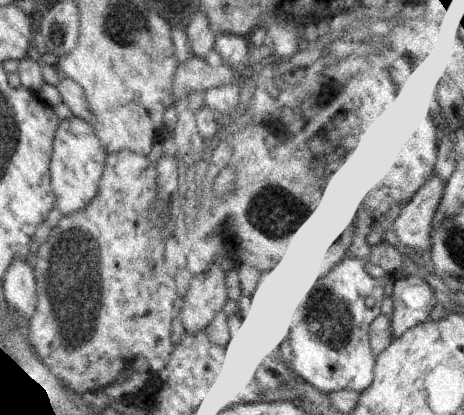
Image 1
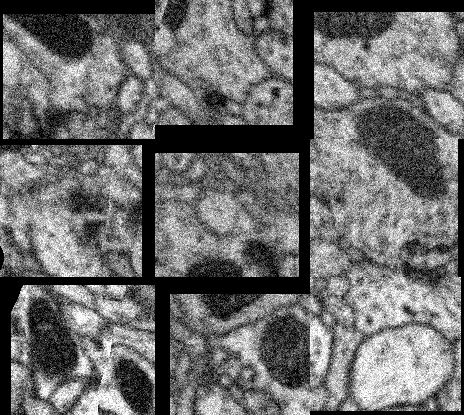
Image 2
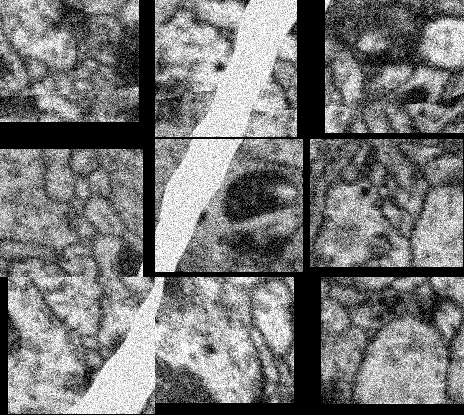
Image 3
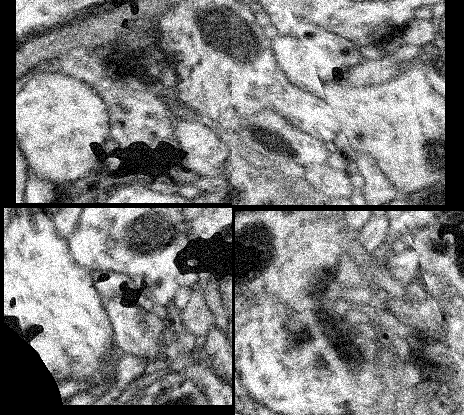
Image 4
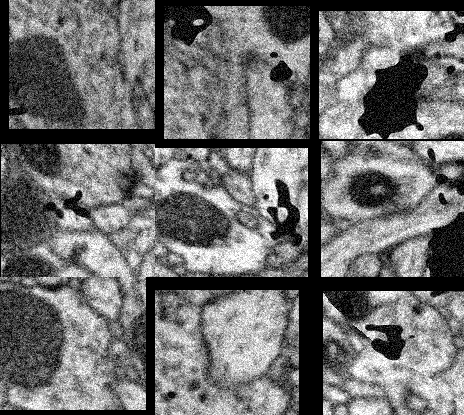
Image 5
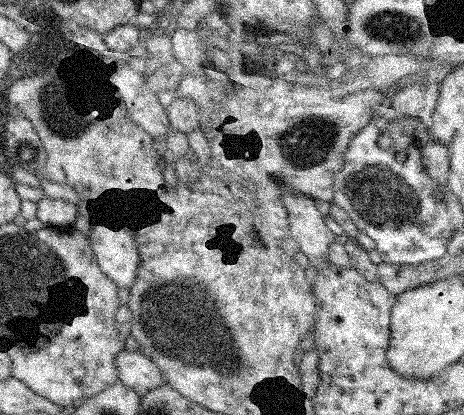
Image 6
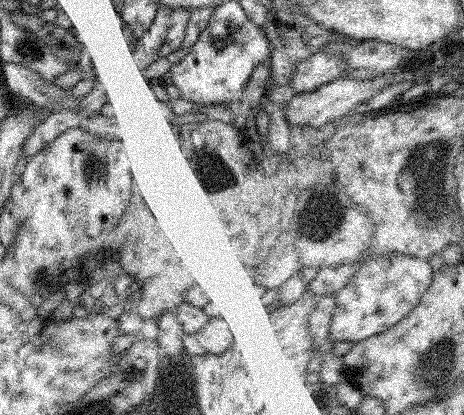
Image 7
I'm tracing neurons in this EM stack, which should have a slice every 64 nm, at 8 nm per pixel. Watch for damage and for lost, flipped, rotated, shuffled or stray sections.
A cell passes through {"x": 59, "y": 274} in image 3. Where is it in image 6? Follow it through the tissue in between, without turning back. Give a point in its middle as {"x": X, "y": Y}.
{"x": 114, "y": 250}

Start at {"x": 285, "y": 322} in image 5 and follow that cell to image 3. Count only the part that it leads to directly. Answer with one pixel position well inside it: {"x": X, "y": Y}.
{"x": 405, "y": 378}

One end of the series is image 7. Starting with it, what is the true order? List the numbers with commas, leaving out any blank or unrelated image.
7, 3, 4, 1, 2, 6, 5

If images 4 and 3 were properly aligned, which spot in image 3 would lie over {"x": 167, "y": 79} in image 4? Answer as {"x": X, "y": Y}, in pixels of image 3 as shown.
{"x": 270, "y": 388}

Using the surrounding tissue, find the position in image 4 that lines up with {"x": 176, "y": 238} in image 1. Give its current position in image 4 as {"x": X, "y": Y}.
{"x": 244, "y": 147}

